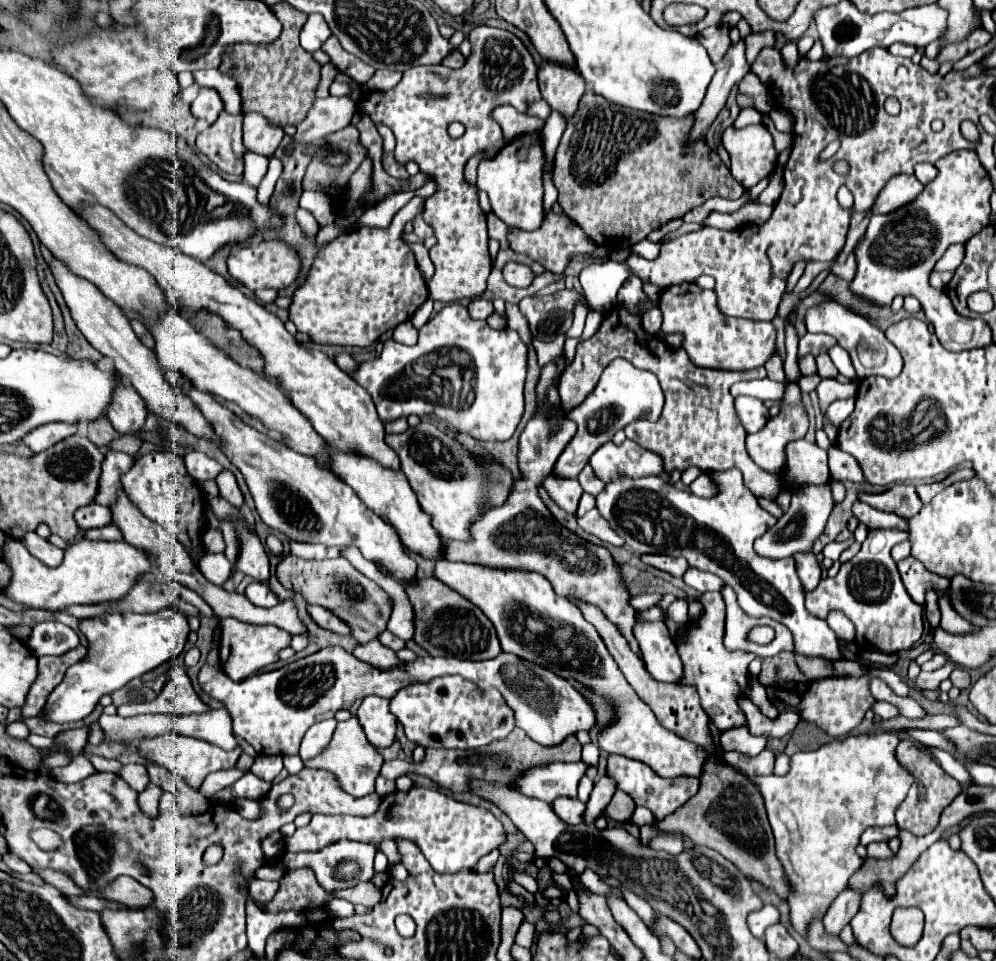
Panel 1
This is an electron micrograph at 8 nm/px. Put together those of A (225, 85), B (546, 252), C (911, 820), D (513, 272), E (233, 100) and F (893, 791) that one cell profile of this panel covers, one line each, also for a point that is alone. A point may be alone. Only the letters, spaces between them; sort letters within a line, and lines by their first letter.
A E
B
C
D
F

